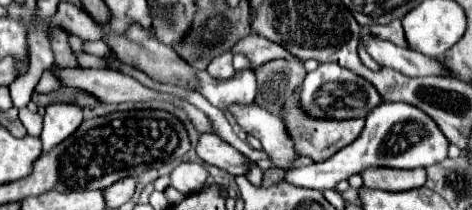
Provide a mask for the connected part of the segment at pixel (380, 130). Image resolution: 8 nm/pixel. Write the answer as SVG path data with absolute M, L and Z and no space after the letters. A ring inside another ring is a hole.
M380 103L366 115L366 125L358 139L348 147L334 153L322 163L312 163L308 167L286 171L284 181L294 187L304 189L334 189L336 183L346 181L354 173L362 173L370 167L390 167L390 169L416 169L430 167L448 157L448 139L436 127L434 119L428 117L422 109L408 103Z

